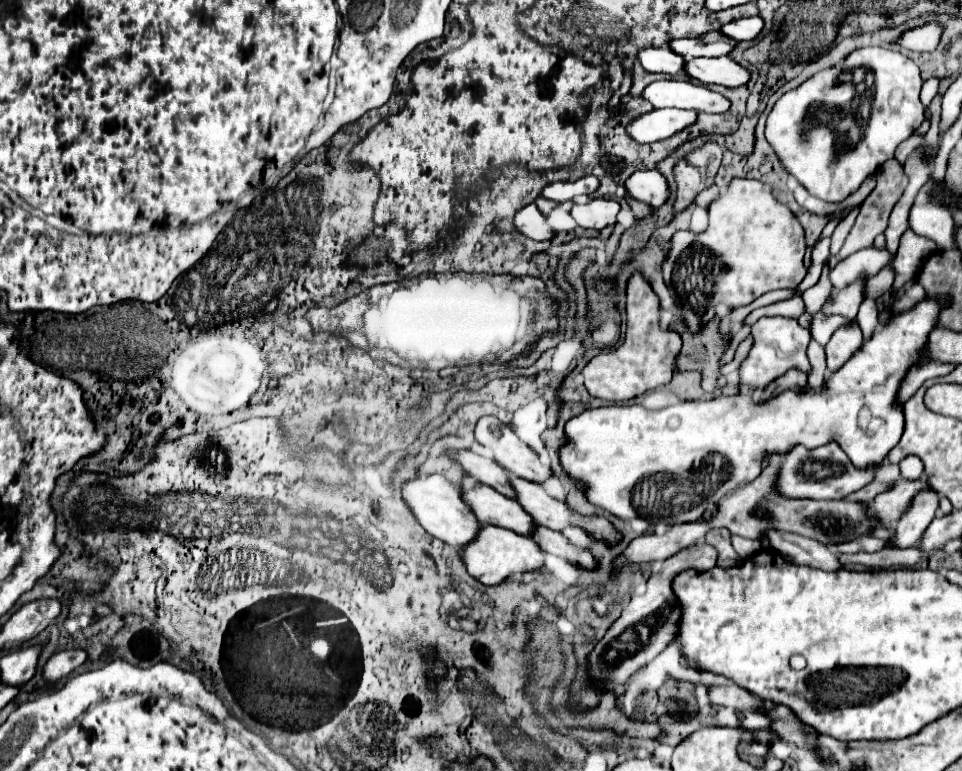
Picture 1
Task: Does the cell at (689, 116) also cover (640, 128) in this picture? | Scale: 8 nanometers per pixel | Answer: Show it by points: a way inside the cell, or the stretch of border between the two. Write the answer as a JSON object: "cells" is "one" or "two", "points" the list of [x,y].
{"cells":"one","points":[[681,120]]}

